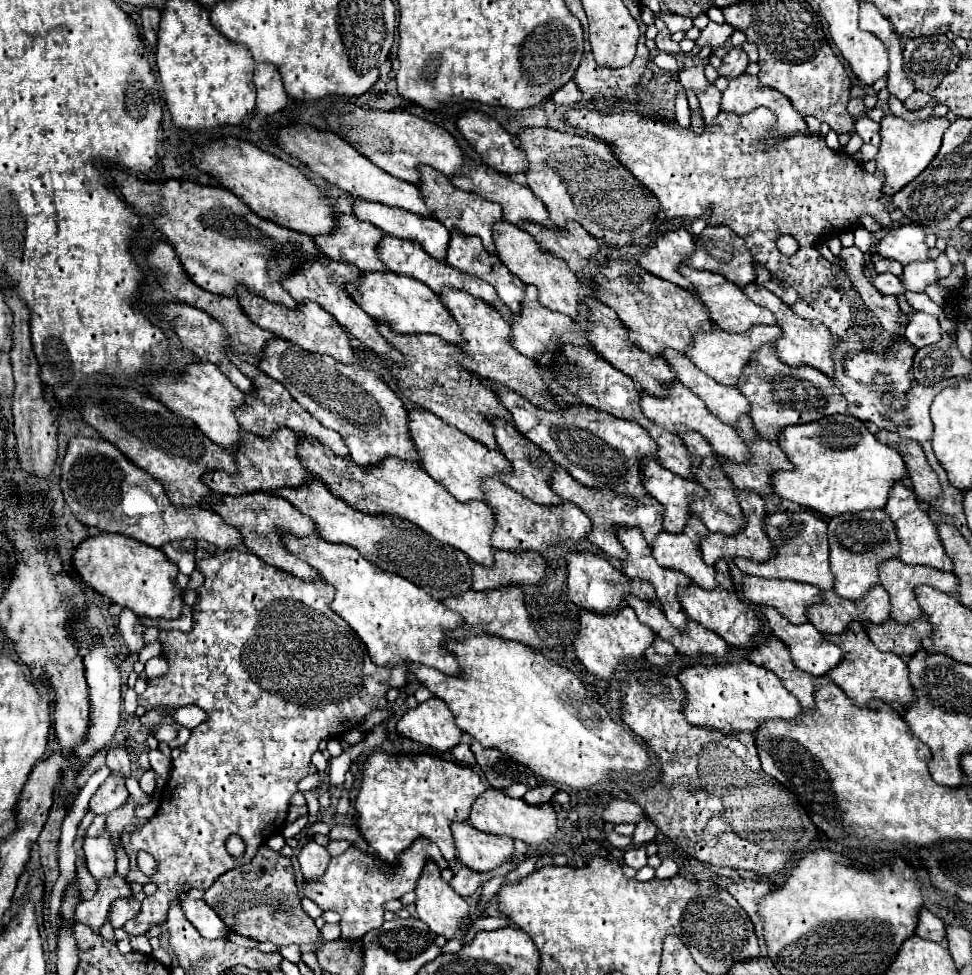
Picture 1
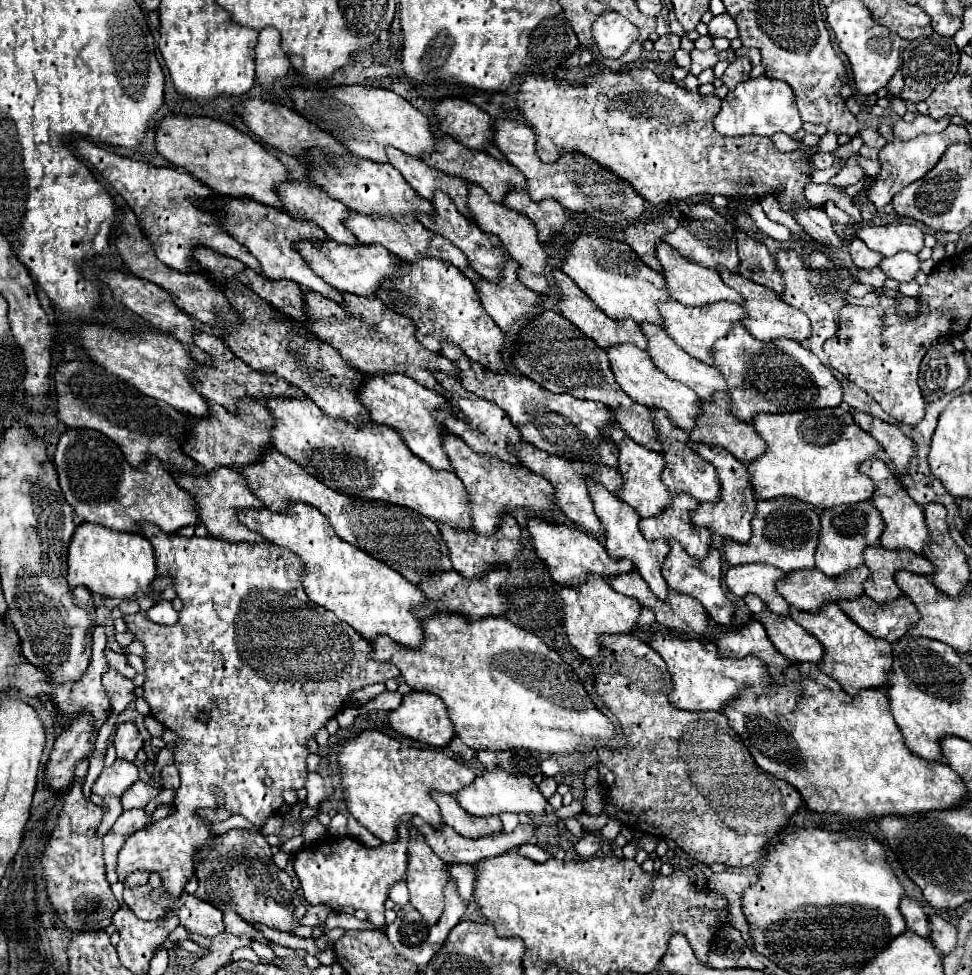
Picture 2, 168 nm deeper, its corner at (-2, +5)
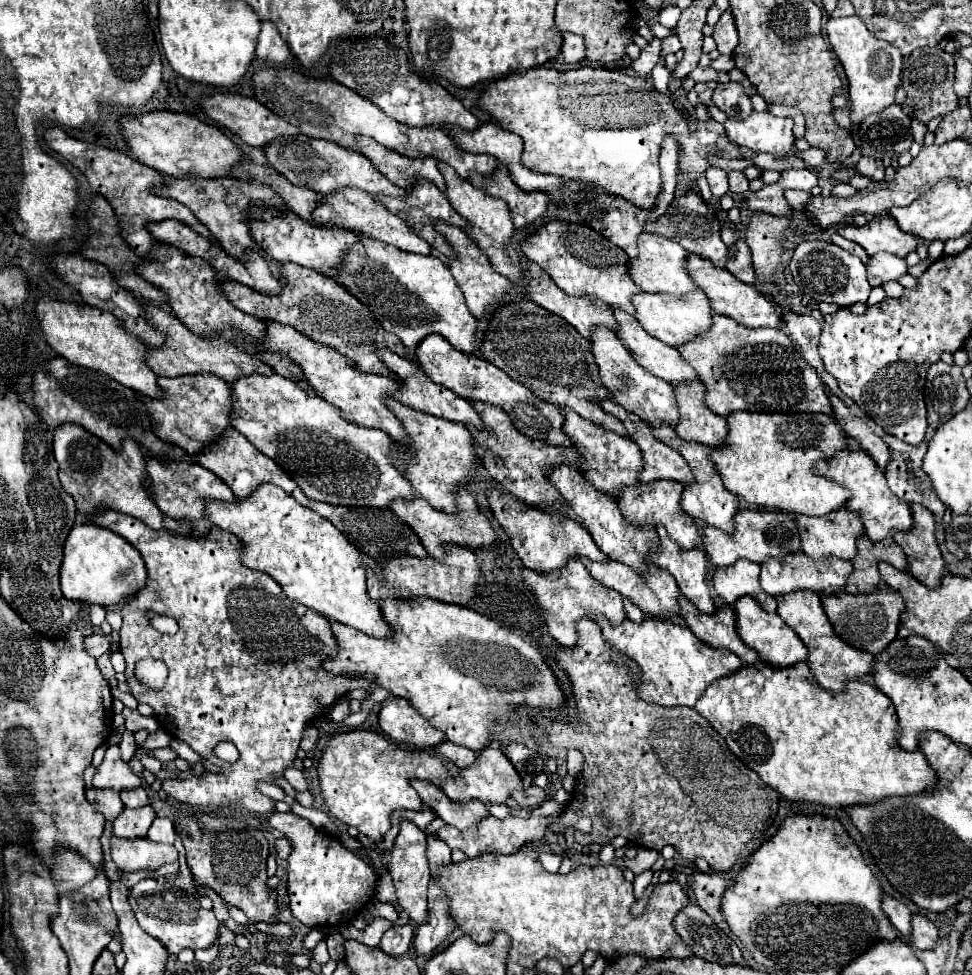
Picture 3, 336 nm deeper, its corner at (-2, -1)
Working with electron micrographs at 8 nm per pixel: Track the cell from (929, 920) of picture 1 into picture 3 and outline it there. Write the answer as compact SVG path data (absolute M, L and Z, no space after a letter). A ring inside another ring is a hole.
M883 894L883 912L901 936L911 936L911 910L907 904L895 900L889 894Z

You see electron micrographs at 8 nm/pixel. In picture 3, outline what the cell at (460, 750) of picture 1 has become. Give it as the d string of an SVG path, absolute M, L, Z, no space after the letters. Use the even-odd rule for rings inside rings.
M443 740L441 744L437 744L435 752L439 752L443 758L447 758L449 762L453 762L459 768L471 766L475 762L475 758L477 758L475 752L471 752L471 750L463 748L463 746L457 746L457 744L449 742L449 740Z

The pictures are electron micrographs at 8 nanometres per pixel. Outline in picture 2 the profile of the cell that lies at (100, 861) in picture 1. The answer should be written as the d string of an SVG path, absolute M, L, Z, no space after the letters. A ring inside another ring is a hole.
M105 796L103 800L105 800L105 814L103 814L103 820L101 820L99 828L97 828L97 838L103 838L111 830L111 826L115 824L115 820L121 816L121 812L123 812L119 798Z

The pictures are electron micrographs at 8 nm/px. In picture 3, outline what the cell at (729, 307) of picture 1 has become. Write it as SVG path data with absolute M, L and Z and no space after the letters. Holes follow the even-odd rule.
M641 232L639 240L637 240L637 250L639 254L631 260L631 280L635 280L635 284L643 290L643 292L661 292L661 294L687 294L687 292L695 292L695 284L689 278L687 270L683 268L683 262L687 258L687 252L667 240L665 236L657 236L657 234L649 234L649 232Z

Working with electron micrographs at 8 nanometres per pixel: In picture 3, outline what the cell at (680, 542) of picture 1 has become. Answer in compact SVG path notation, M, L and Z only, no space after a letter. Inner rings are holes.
M659 480L659 484L639 482L639 488L627 488L627 492L623 492L623 500L619 500L619 510L631 524L663 524L669 536L681 548L695 548L699 542L699 528L695 526L693 518L681 510L681 492L683 484L675 484L673 480Z

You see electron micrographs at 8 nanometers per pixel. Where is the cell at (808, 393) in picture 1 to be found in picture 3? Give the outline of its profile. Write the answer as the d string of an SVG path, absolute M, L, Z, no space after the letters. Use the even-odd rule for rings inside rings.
M711 312L711 332L707 336L695 336L695 340L689 340L687 344L681 344L677 350L679 354L691 364L707 388L707 406L719 414L727 416L733 410L749 410L749 412L823 412L831 414L831 404L827 398L827 388L817 376L815 368L811 368L801 354L793 348L791 340L781 332L773 328L743 328L735 324L735 320L727 316L719 316Z

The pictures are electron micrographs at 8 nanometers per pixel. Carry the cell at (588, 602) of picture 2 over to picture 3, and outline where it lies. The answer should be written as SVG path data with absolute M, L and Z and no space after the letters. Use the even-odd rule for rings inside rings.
M577 558L567 560L567 564L561 570L545 572L545 574L539 574L535 570L523 568L521 576L523 576L523 584L533 592L537 604L543 610L549 634L565 648L573 648L575 646L575 642L577 642L575 624L577 624L577 620L581 616L605 614L613 624L621 624L625 620L621 594L615 592L615 590L609 590L603 584L599 584L597 580L593 580L589 576L589 572L585 570L585 566Z

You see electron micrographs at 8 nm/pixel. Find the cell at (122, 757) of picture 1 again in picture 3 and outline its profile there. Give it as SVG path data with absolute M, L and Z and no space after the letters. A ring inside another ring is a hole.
M129 730L123 732L123 738L121 738L121 742L119 742L119 748L121 748L121 758L123 758L125 762L129 762L129 760L133 758L135 750L137 750L137 744L135 744L135 738L133 738L133 732L129 732Z

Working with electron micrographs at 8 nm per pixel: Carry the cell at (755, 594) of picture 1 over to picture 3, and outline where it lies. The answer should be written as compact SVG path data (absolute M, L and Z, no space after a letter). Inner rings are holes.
M737 560L731 568L717 568L713 574L713 590L727 604L735 604L739 596L753 596L765 612L777 610L777 600L767 596L759 586L759 564Z

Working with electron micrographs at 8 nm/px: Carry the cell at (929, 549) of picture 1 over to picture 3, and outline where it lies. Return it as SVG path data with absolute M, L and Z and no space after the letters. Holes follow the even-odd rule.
M841 450L837 452L837 456L829 460L821 460L815 464L813 472L817 476L823 476L827 480L835 480L839 486L847 488L851 492L851 496L847 498L847 510L855 512L859 516L859 520L865 526L865 534L869 540L885 540L891 536L891 530L901 530L907 532L913 528L913 516L907 504L903 504L893 492L889 492L887 482L885 482L885 474L883 470L863 452L863 450Z

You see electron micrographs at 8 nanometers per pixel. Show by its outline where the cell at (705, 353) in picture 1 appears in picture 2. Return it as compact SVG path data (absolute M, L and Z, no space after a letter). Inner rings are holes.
M675 300L671 302L659 302L659 310L661 316L665 320L665 332L671 334L671 338L693 358L705 362L705 364L715 364L711 358L711 346L719 340L725 338L725 334L731 330L731 326L747 320L747 312L743 310L743 306L733 304L733 302L715 302L711 306L701 306L701 308L693 308L693 306L683 306Z

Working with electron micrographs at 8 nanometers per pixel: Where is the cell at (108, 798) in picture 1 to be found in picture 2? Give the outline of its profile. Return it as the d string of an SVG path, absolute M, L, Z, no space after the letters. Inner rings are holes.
M115 760L113 766L105 768L101 776L93 784L93 794L97 796L117 796L121 798L127 788L131 788L139 780L137 776L137 766L127 760Z

